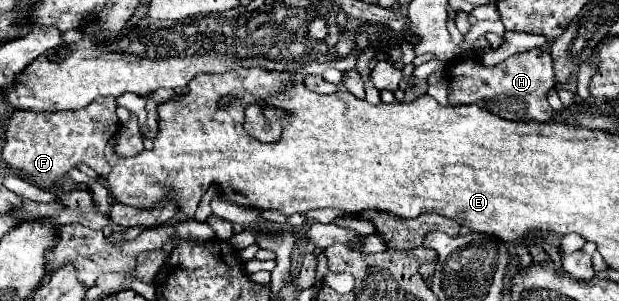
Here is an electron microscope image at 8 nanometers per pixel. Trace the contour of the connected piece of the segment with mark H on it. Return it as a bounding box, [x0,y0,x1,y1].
[449,49,555,121]

